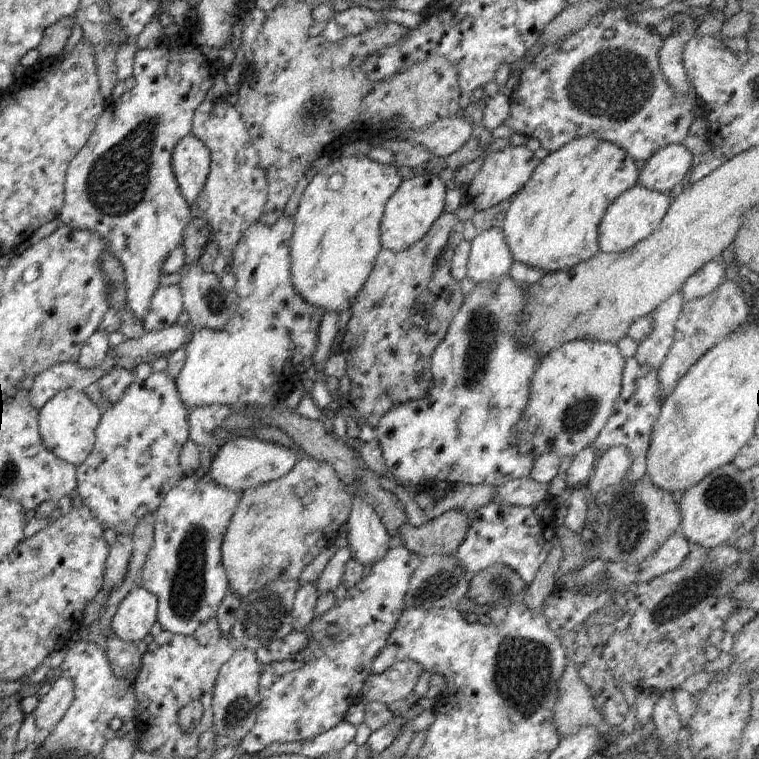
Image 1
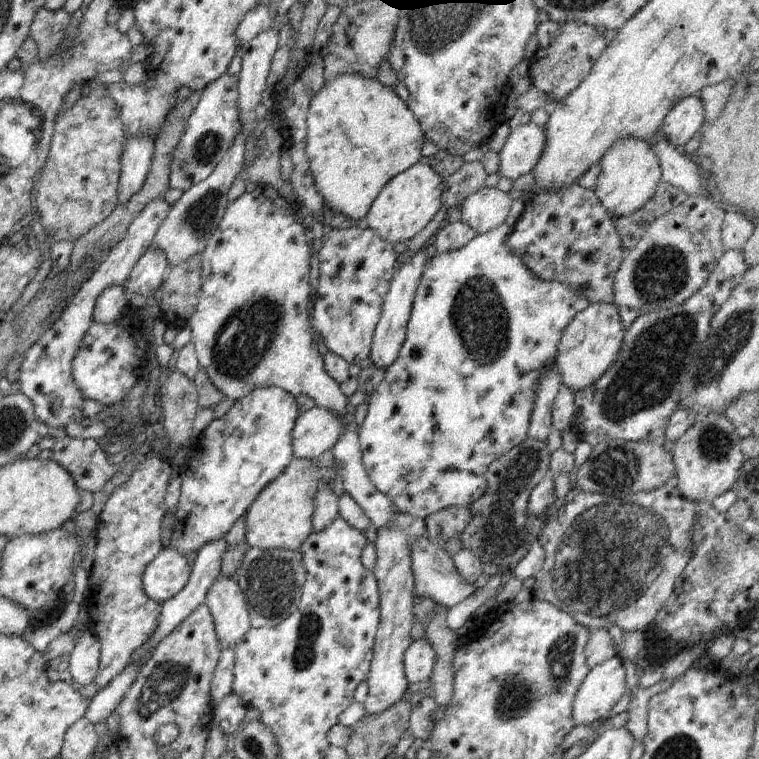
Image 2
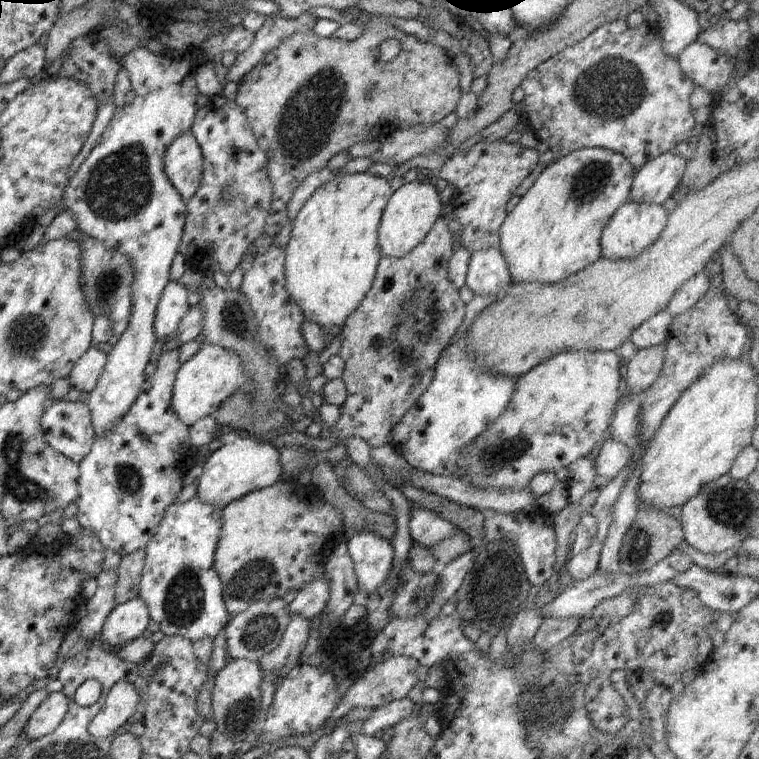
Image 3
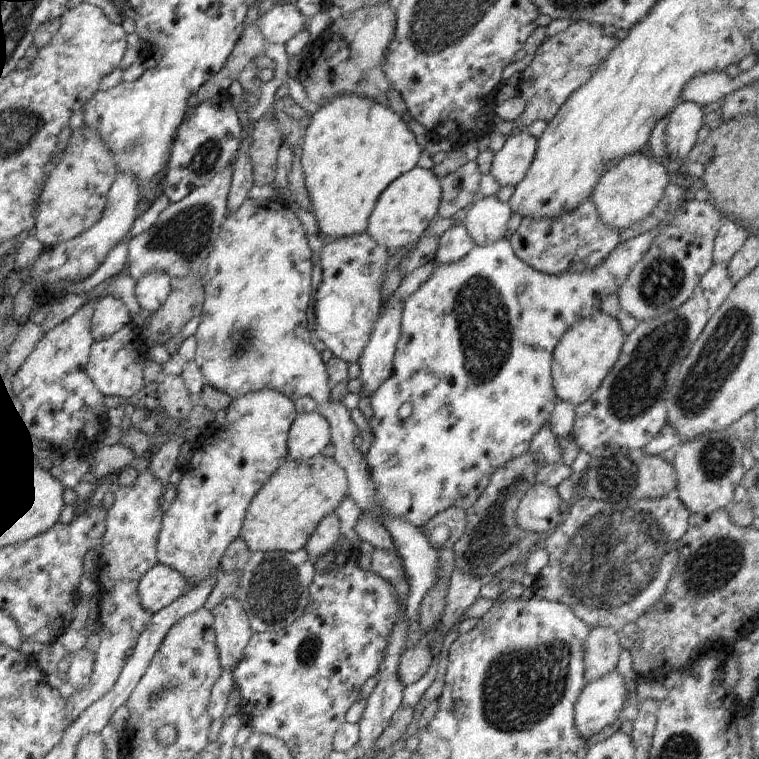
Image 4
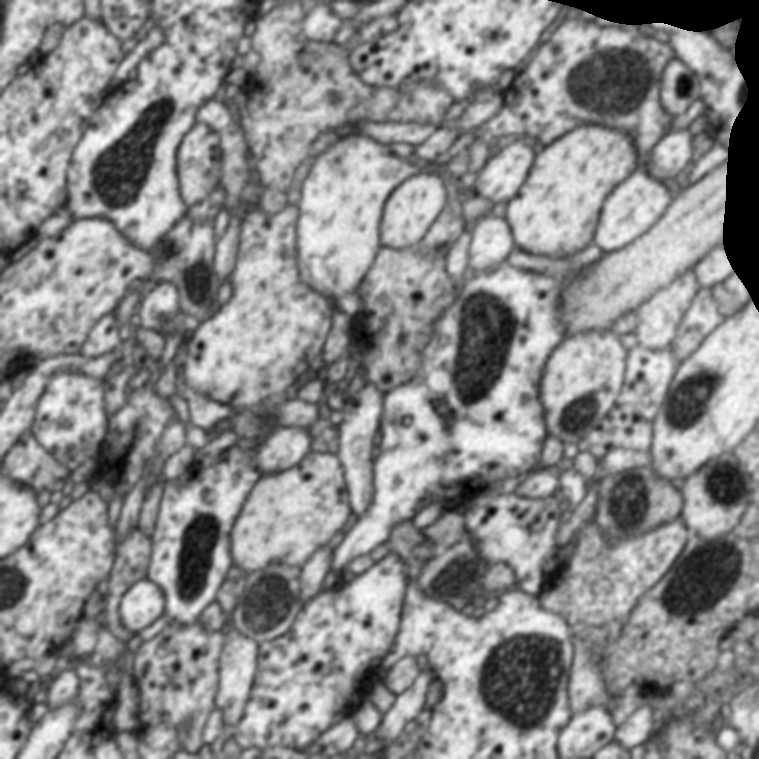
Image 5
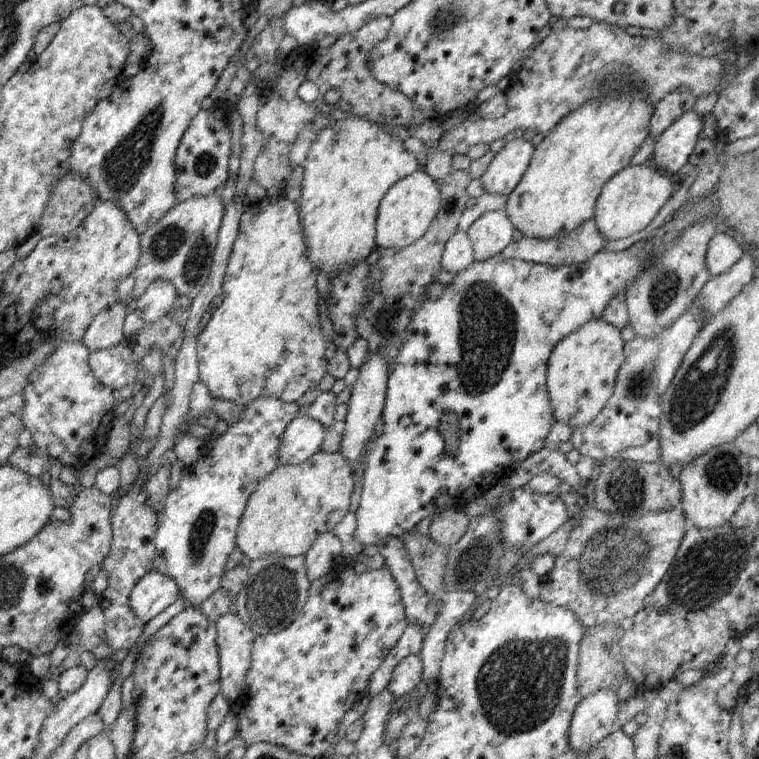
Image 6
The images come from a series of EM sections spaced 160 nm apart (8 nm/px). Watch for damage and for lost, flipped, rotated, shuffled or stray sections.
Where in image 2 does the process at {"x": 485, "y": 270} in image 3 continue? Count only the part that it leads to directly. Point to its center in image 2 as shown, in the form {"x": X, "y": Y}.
{"x": 487, "y": 209}

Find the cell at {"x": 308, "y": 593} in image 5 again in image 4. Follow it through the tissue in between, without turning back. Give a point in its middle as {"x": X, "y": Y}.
{"x": 327, "y": 534}

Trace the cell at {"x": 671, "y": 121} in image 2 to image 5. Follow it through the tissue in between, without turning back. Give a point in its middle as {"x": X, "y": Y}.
{"x": 676, "y": 150}

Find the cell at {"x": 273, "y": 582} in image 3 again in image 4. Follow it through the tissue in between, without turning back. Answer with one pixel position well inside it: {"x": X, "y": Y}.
{"x": 282, "y": 516}

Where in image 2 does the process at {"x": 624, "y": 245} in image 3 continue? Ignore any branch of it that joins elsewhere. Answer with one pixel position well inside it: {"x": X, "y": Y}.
{"x": 630, "y": 173}

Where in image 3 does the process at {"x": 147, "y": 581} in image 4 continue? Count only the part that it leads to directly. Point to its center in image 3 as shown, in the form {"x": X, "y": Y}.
{"x": 128, "y": 621}

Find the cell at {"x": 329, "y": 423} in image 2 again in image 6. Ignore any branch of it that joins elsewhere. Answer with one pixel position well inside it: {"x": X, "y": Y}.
{"x": 302, "y": 438}

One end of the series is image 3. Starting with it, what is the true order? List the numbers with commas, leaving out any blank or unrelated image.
3, 1, 5, 6, 4, 2

